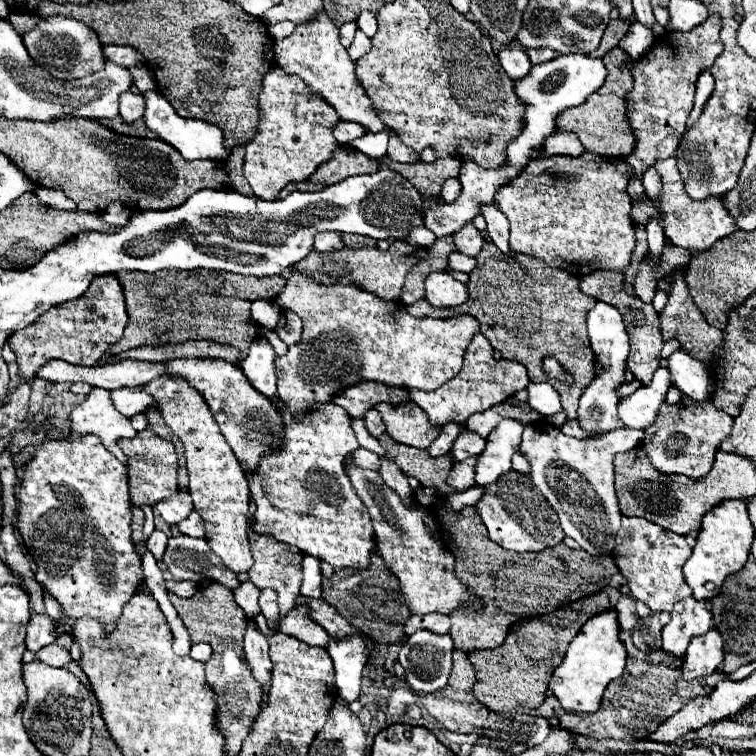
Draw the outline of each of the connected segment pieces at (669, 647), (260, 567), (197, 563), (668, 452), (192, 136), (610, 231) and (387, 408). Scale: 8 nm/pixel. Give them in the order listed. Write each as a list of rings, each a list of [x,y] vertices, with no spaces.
[[[684,598],[674,604],[672,620],[662,628],[662,650],[668,656],[682,658],[694,636],[702,636],[712,628],[712,612],[704,600]]]
[[[248,526],[248,537],[252,554],[254,554],[254,566],[248,572],[250,580],[254,582],[254,586],[258,588],[272,588],[278,592],[278,606],[280,606],[280,618],[274,622],[274,626],[280,626],[280,620],[292,610],[294,600],[298,596],[300,590],[300,582],[302,582],[302,554],[286,544],[276,542],[274,538],[266,535],[256,534]]]
[[[170,538],[164,554],[164,564],[168,566],[174,580],[200,582],[202,578],[210,578],[230,590],[240,586],[236,574],[222,564],[222,560],[212,552],[204,538]]]
[[[682,398],[674,406],[662,404],[654,424],[650,424],[648,430],[644,430],[646,438],[642,448],[656,470],[664,474],[682,474],[690,480],[702,480],[708,476],[714,464],[716,450],[720,442],[730,434],[732,424],[734,418],[714,408],[710,400],[706,400],[704,404],[692,404],[692,400]]]
[[[148,92],[144,94],[146,98],[146,126],[156,132],[164,142],[172,144],[186,160],[218,160],[224,162],[230,152],[224,148],[224,132],[216,126],[210,124],[206,120],[190,120],[190,118],[180,118],[176,116],[176,110],[168,104],[168,100],[164,100],[164,96],[160,96],[160,92]]]
[[[586,152],[580,158],[548,156],[532,160],[516,180],[502,186],[496,194],[498,210],[510,220],[512,252],[548,260],[554,268],[572,272],[576,278],[592,270],[624,272],[634,248],[634,224],[630,220],[630,196],[626,192],[628,176],[630,172],[620,164],[620,158],[608,160],[606,156],[596,156],[592,152]]]
[[[414,402],[402,404],[400,408],[392,404],[376,404],[374,408],[380,412],[386,432],[400,444],[428,448],[440,434],[440,428],[434,428],[428,416],[424,416],[424,410]]]

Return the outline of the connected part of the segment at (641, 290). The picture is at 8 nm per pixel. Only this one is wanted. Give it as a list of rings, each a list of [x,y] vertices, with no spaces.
[[[650,250],[646,252],[640,268],[638,268],[638,275],[634,282],[634,290],[636,296],[645,303],[652,303],[657,282],[656,270],[651,270],[652,266],[648,266],[648,260],[650,260]]]

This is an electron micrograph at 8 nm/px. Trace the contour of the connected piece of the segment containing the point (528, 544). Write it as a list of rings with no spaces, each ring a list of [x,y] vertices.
[[[514,470],[500,476],[496,484],[484,486],[482,498],[474,506],[480,514],[484,526],[488,528],[490,540],[498,546],[514,552],[542,552],[564,540],[560,520],[556,510],[548,504],[542,492],[532,484],[530,476],[518,474]]]

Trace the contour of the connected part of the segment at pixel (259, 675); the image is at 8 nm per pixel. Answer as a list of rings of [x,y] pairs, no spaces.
[[[248,622],[248,628],[246,628],[244,654],[252,674],[256,676],[256,682],[262,686],[262,694],[266,696],[272,686],[272,662],[268,658],[266,636],[258,628],[252,628],[252,622]]]

